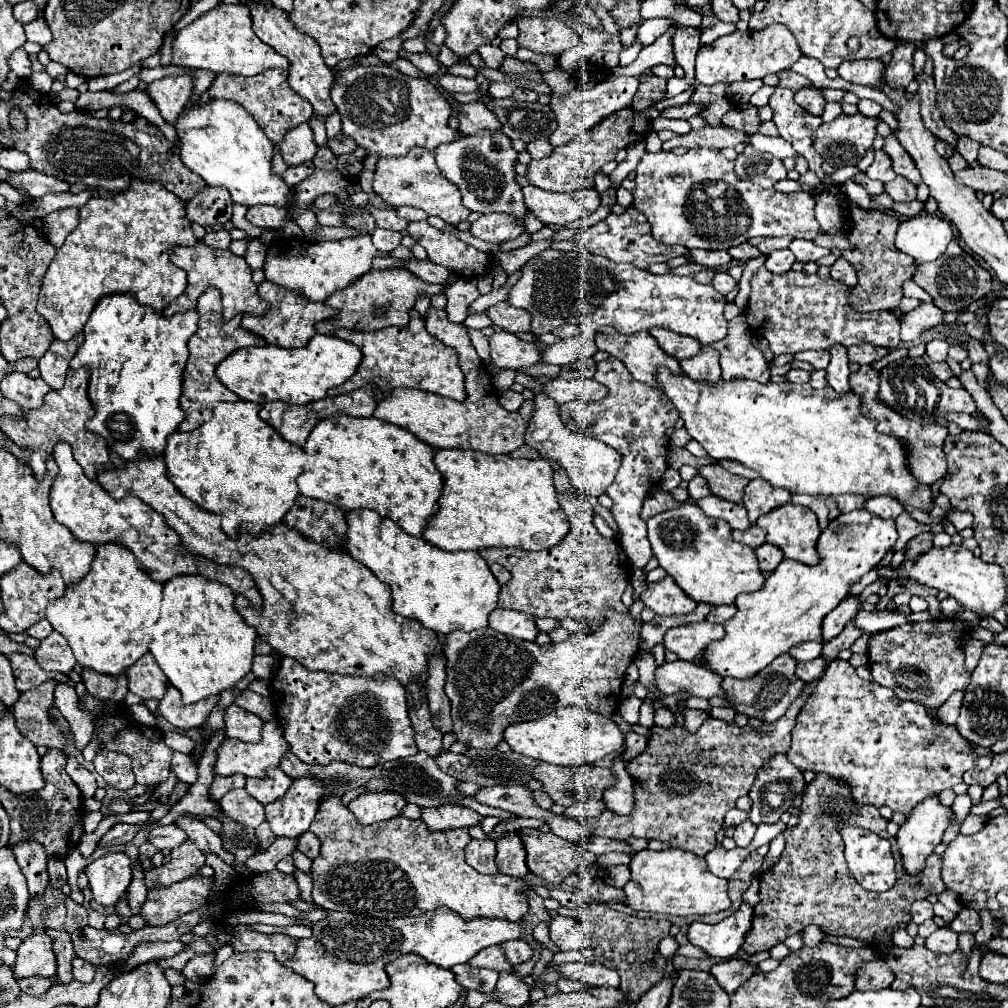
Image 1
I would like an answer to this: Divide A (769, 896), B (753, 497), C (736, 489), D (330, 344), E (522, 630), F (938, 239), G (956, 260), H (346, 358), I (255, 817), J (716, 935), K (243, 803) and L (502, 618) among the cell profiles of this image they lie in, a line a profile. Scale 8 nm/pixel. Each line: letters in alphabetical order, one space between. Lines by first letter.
A
B
C
D H
E L
F
G
I K
J

